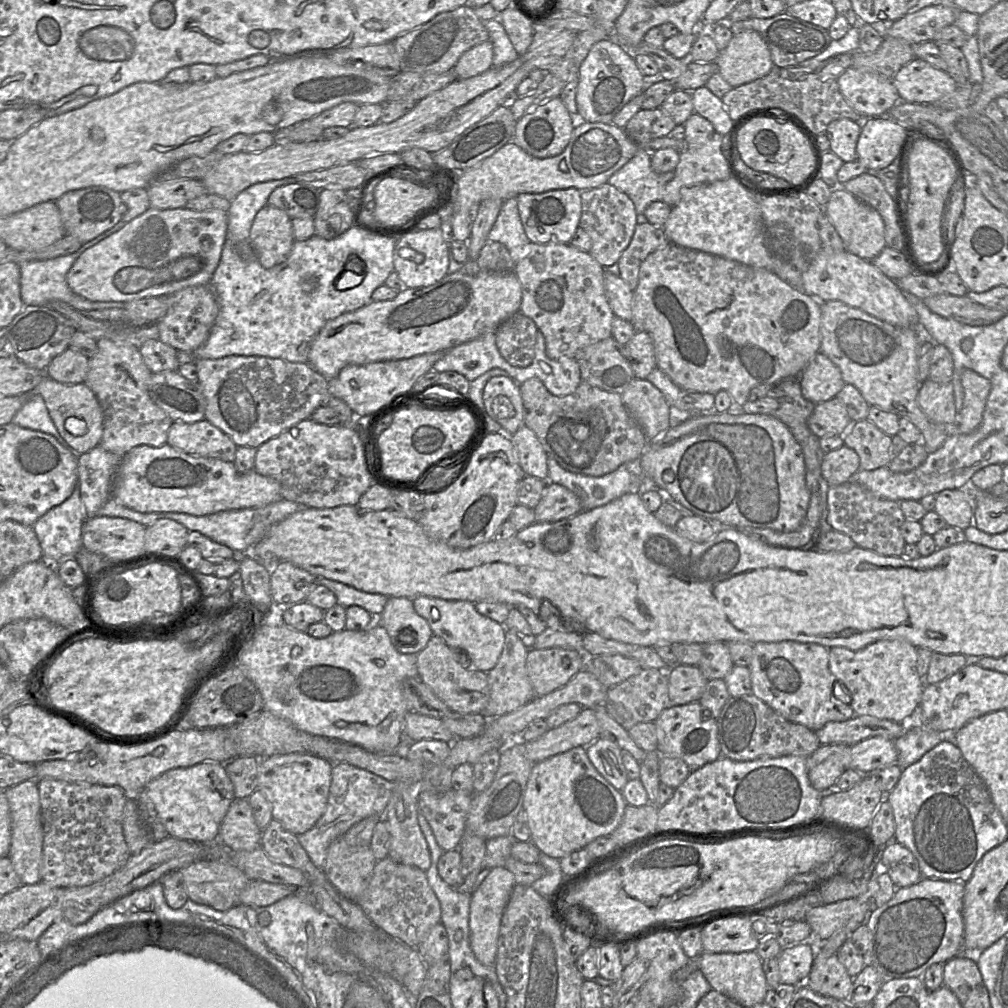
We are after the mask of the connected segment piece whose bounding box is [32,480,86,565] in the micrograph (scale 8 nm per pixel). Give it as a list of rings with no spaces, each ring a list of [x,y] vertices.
[[[77,480],[77,486],[75,486],[72,495],[66,501],[61,503],[60,505],[55,506],[55,507],[51,508],[49,511],[47,511],[32,526],[34,532],[36,533],[36,536],[39,540],[41,549],[42,549],[42,561],[48,561],[48,563],[50,563],[51,565],[58,565],[60,562],[63,562],[63,561],[68,560],[68,559],[75,558],[76,554],[83,548],[82,547],[82,526],[85,523],[85,521],[86,521],[86,512],[85,512],[84,505],[81,501],[80,488],[79,488],[79,485],[78,485],[78,480]]]

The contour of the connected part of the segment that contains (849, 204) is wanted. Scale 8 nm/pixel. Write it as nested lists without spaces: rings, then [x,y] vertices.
[[[845,189],[832,191],[824,211],[841,237],[846,251],[872,260],[886,247],[885,225],[879,212]]]

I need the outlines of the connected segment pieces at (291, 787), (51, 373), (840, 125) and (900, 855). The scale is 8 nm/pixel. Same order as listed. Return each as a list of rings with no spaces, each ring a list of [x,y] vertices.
[[[310,753],[274,755],[259,759],[258,789],[272,806],[272,818],[295,835],[310,830],[324,814],[333,763]]]
[[[67,348],[47,366],[46,376],[61,384],[83,383],[89,371],[89,358]]]
[[[848,118],[833,120],[825,131],[830,142],[830,151],[843,162],[857,160],[856,146],[861,133],[861,123]]]
[[[895,839],[883,847],[881,866],[887,871],[896,888],[909,887],[922,879],[915,856]]]

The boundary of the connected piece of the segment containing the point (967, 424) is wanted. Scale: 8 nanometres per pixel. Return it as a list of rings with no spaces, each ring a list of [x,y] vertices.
[[[965,370],[961,375],[964,402],[954,429],[962,434],[974,432],[981,424],[991,382],[974,372]]]

